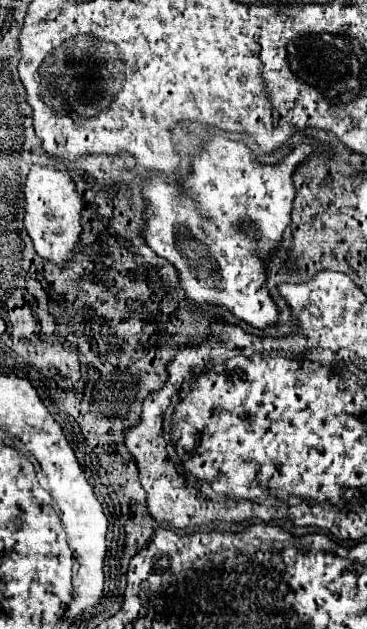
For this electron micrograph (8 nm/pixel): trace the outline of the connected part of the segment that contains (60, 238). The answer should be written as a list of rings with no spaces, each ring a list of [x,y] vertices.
[[[31,165],[23,193],[25,193],[23,225],[29,237],[33,239],[37,253],[43,259],[53,261],[55,265],[63,265],[75,253],[75,247],[81,235],[79,213],[81,213],[83,201],[75,191],[75,181],[71,179],[67,169]]]

